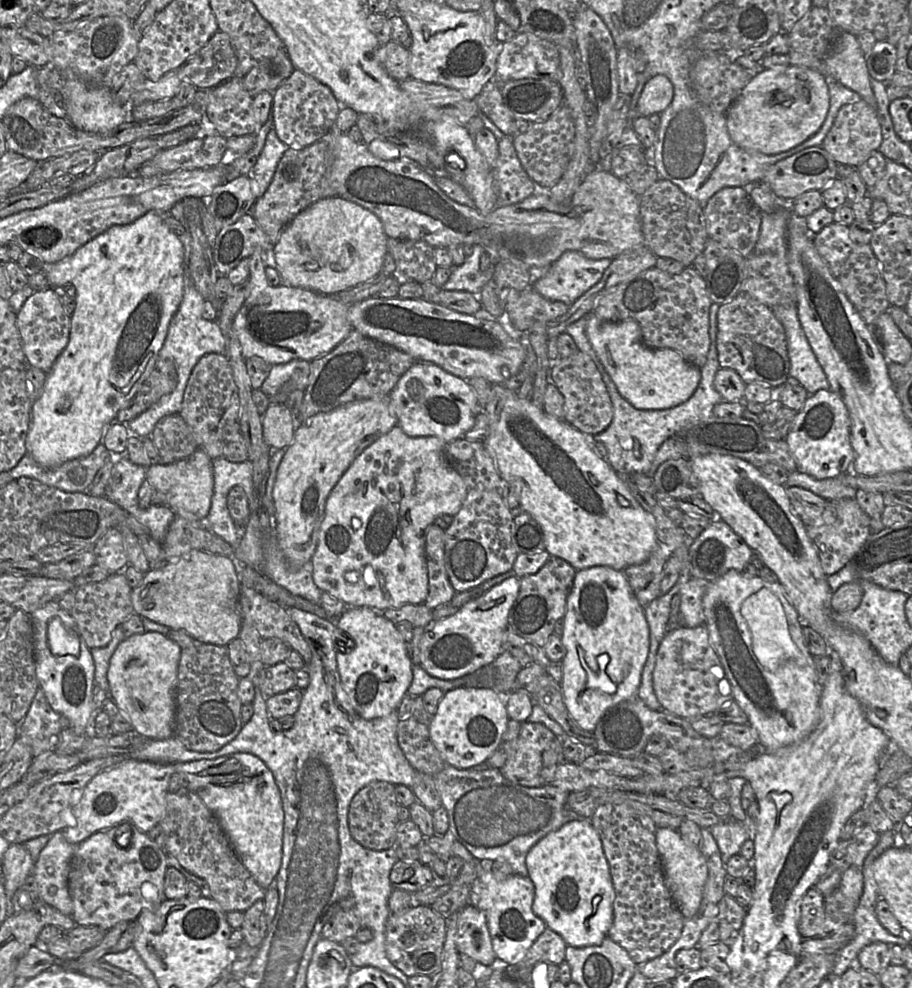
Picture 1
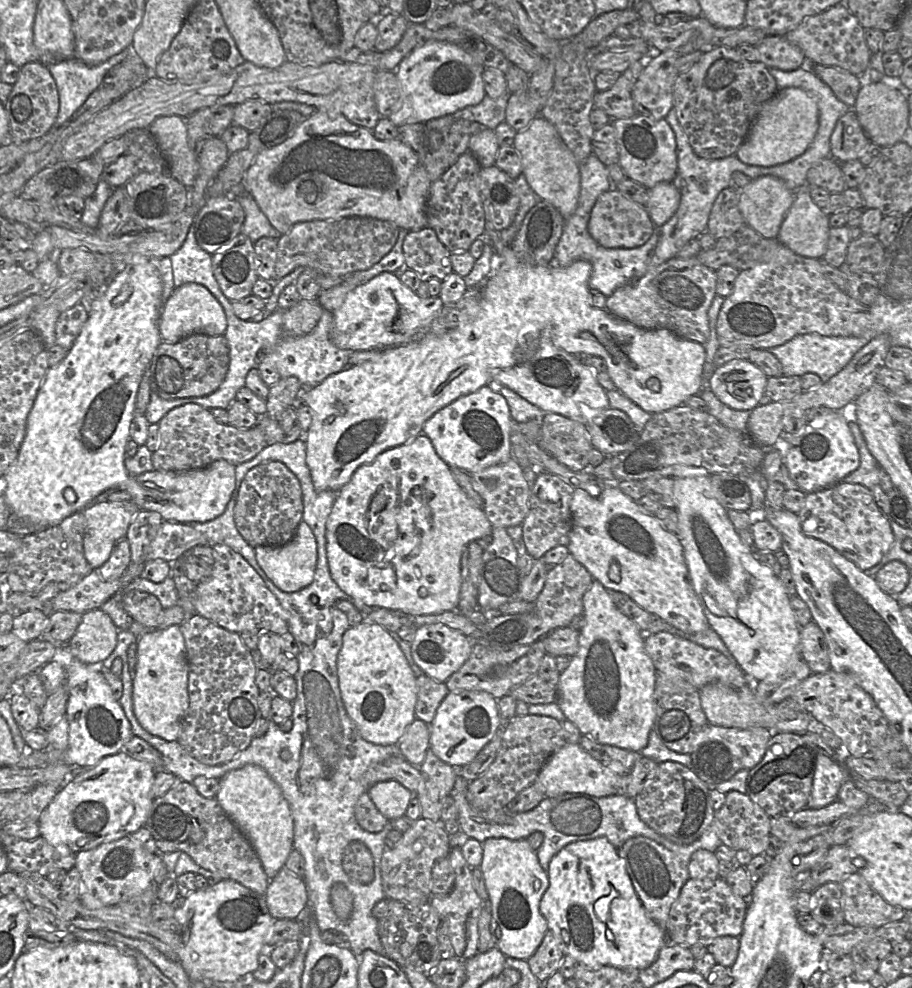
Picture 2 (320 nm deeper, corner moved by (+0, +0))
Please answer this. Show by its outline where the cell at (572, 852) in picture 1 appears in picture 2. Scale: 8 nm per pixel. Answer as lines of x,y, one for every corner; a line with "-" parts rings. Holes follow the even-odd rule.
598,837
595,839
577,841
566,845
562,848
549,862
549,869
547,872
549,878
549,887
543,894
539,910
547,921
548,929
552,932
556,939
557,945
563,952
564,956
572,957
578,964
584,964
588,967
603,967
612,966
616,968
635,968
643,970
649,967
656,960
659,950
667,942
667,933
660,928
647,914
642,906
631,882
629,874
627,873
623,859
618,855
616,849
606,837

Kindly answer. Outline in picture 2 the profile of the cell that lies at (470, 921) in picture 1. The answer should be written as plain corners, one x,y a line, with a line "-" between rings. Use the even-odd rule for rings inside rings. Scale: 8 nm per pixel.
460,847
451,848
448,859
455,872
453,890
443,896
432,896
431,906
449,927
449,937
454,951
454,957
468,960
478,953
478,921
480,915
480,899
472,883
472,867
465,860

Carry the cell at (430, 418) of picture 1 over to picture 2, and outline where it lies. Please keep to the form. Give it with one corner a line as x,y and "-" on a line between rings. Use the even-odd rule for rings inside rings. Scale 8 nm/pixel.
486,385
436,411
423,424
422,433
429,438
445,463
467,473
475,473
511,457
511,418
505,398

